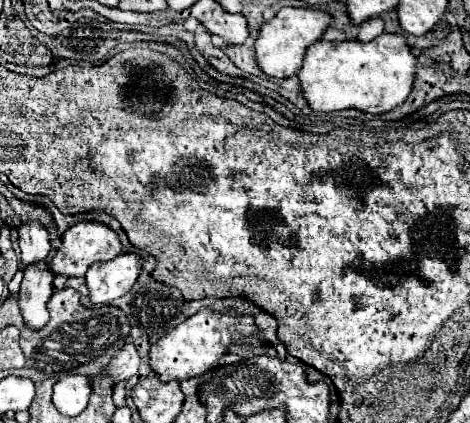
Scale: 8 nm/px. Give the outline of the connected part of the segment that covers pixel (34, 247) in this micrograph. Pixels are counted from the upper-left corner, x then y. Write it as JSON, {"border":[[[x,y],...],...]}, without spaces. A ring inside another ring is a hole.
{"border":[[[37,223],[19,227],[19,249],[21,249],[23,267],[45,261],[51,255],[51,243],[45,227]]]}

